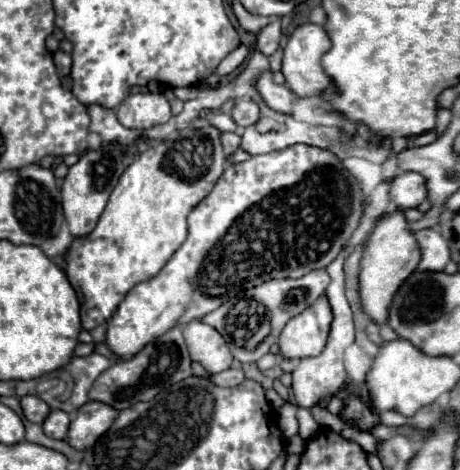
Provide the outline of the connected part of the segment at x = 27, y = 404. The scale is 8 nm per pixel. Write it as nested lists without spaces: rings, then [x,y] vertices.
[[[23,396],[21,408],[23,408],[25,418],[29,422],[35,422],[35,424],[43,424],[47,414],[49,414],[49,406],[39,396]]]

